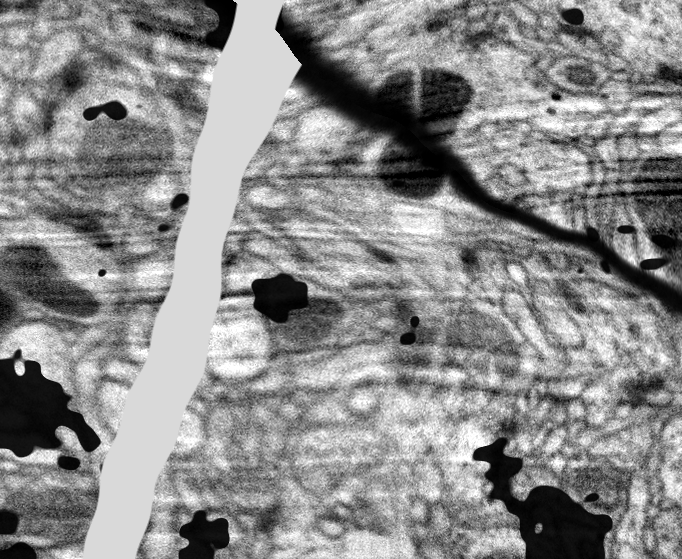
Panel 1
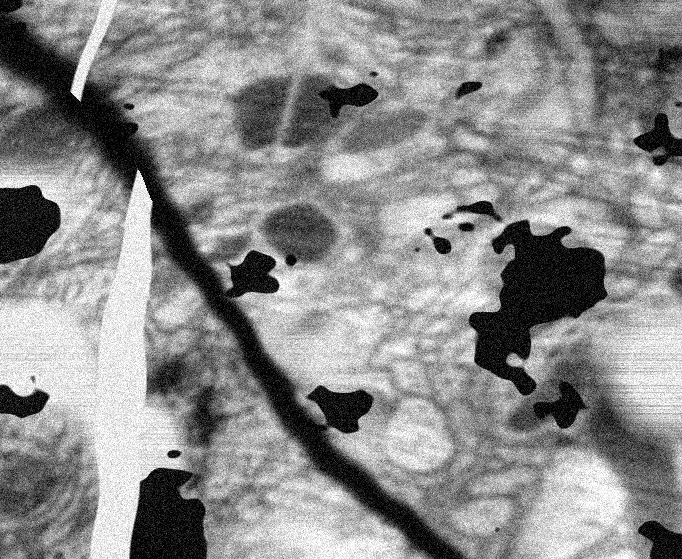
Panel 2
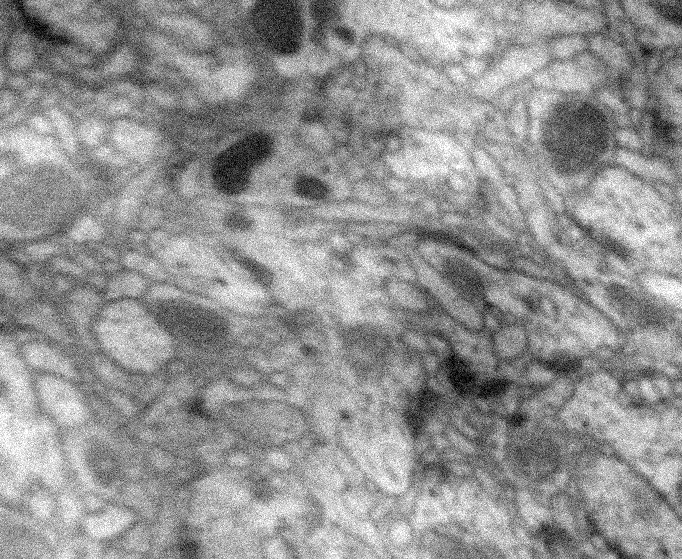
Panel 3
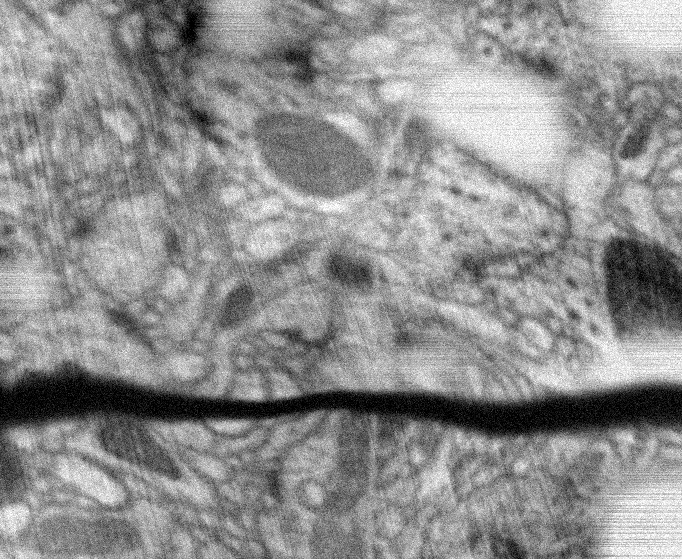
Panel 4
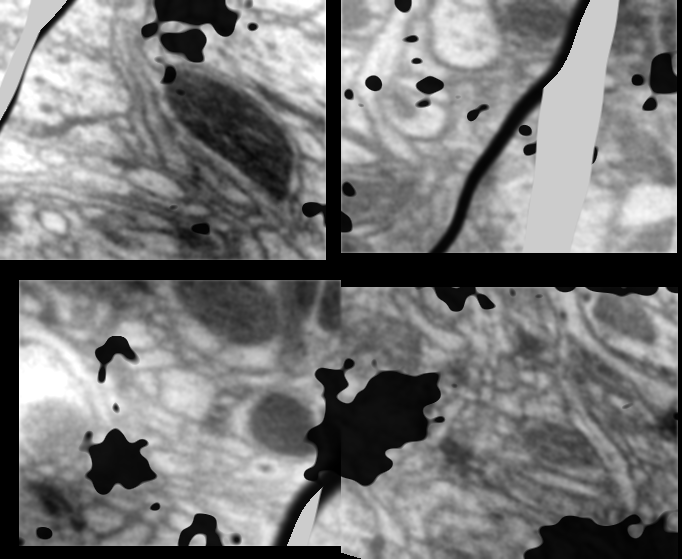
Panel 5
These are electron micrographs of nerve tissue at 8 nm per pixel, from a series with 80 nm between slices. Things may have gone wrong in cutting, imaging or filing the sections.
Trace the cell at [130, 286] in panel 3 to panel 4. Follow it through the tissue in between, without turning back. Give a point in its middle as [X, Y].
[249, 389]

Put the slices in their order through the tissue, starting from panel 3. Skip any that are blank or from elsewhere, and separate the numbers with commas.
3, 2, 1, 5, 4

